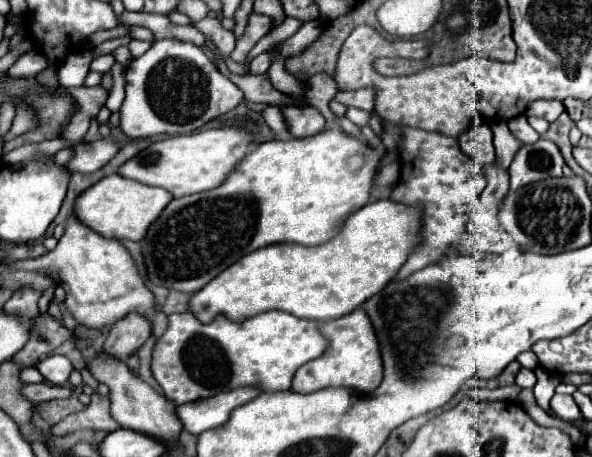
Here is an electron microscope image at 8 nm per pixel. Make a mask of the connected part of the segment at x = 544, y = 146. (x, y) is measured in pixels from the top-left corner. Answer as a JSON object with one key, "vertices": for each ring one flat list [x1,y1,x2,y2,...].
{"vertices":[[539,139,537,143,519,147,509,167,509,173,511,173,511,191,547,177,573,175,563,155,559,153,557,145,547,139]]}

